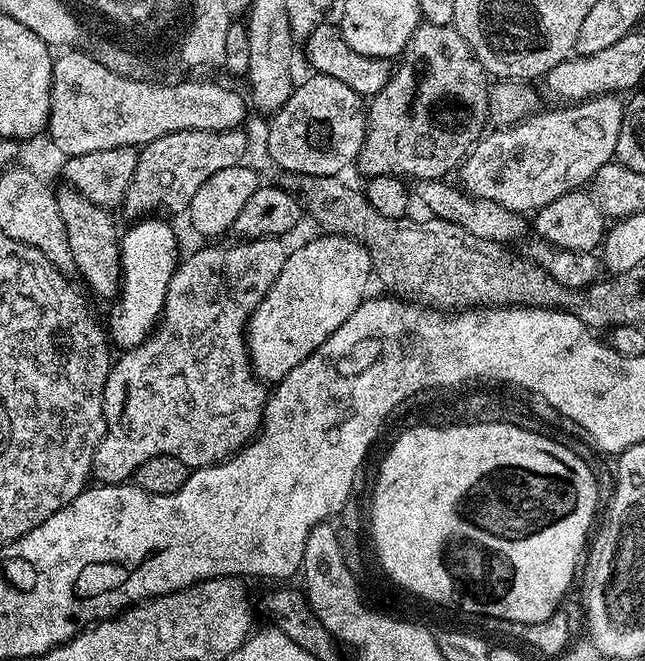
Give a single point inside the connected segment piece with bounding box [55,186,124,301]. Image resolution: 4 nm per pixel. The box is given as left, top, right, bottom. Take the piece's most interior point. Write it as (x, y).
(94, 243)

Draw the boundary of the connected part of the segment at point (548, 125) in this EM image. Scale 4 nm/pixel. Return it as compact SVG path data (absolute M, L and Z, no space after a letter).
M614 94L597 95L565 105L566 108L531 113L512 125L485 133L458 170L458 177L462 180L461 187L473 198L490 200L521 214L533 213L554 202L562 194L585 187L598 169L613 161L616 155L625 109L623 101L619 100L621 99Z

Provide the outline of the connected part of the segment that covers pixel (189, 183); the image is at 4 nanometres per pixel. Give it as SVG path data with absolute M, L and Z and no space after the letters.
M231 128L225 132L207 132L206 130L182 130L171 132L154 142L143 145L138 152L138 166L134 166L134 178L124 195L122 212L131 218L144 218L156 214L159 208L169 208L172 212L183 213L189 202L198 194L198 186L210 178L210 174L218 174L218 170L226 170L230 166L241 163L248 152L248 136L244 130Z

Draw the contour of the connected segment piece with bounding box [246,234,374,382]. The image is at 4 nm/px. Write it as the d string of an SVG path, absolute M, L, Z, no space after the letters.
M320 234L317 240L312 240L309 244L304 244L301 248L292 248L286 258L286 266L282 266L282 274L270 286L266 298L254 310L254 314L248 319L248 331L246 339L248 341L248 354L252 358L252 371L260 377L261 381L279 382L294 370L314 350L358 310L358 306L369 295L368 279L373 279L374 273L370 254L363 248L357 240L352 240L348 236L333 236L331 234Z

